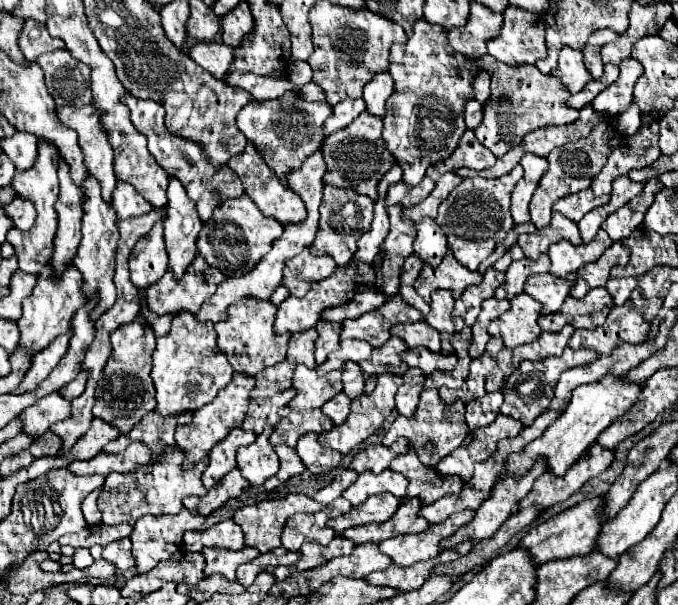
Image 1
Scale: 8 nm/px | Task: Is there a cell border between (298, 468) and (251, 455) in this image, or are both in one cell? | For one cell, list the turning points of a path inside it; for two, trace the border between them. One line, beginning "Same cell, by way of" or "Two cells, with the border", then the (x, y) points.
Two cells, with the border (272, 480), (272, 478), (277, 474), (277, 471), (279, 470), (279, 460), (276, 452), (274, 452), (274, 447)

